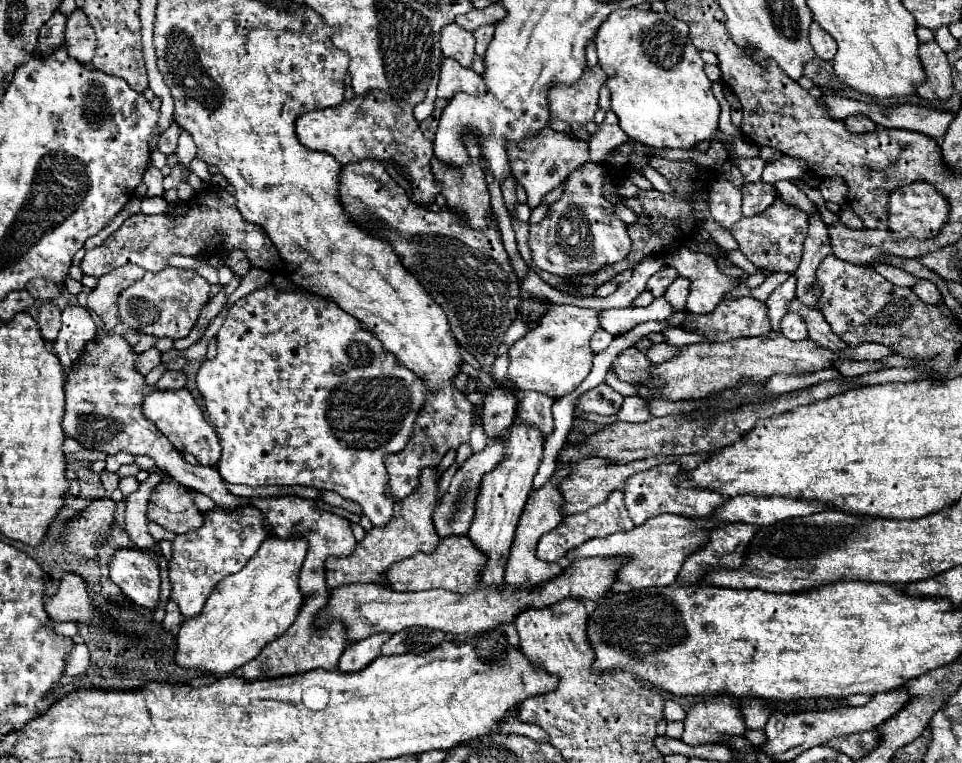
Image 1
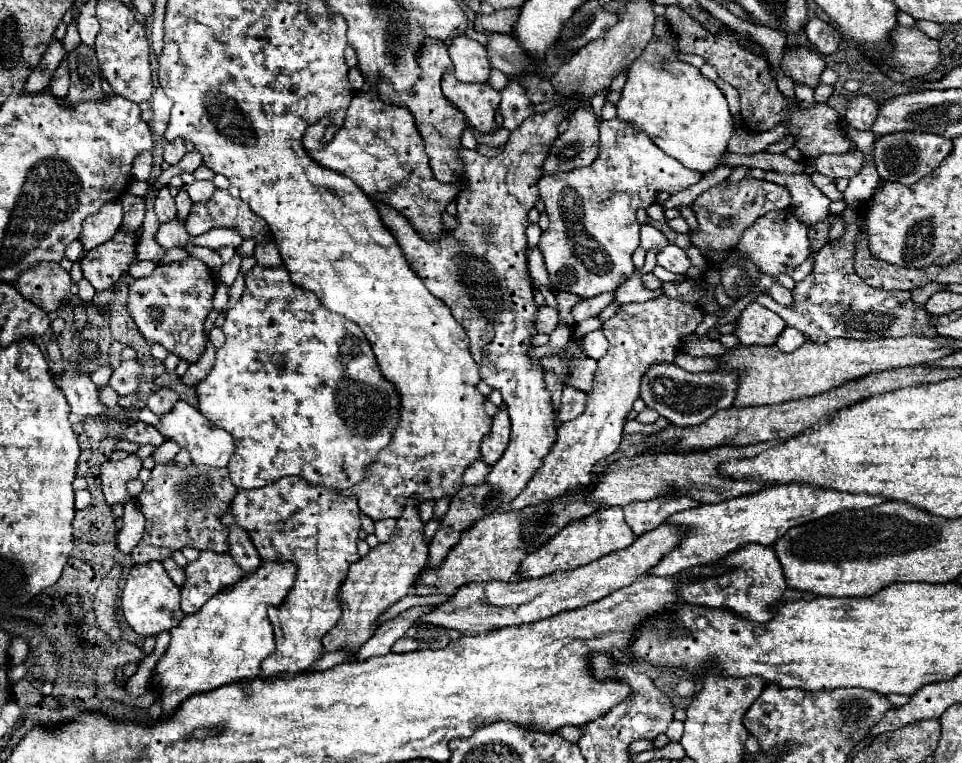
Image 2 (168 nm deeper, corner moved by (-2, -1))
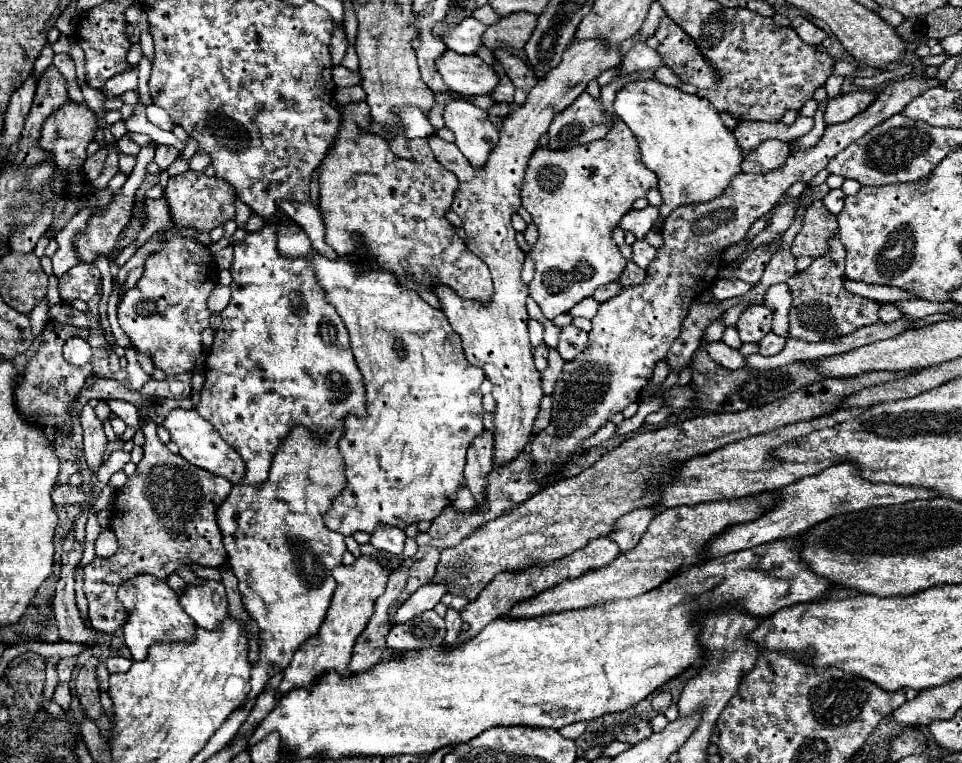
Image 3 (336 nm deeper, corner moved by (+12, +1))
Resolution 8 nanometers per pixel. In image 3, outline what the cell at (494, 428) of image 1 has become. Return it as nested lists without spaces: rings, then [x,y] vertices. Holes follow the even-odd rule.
[[[490,432],[480,434],[474,444],[468,448],[466,460],[466,486],[478,502],[478,508],[484,508],[484,492],[486,492],[486,476],[494,470],[494,436]]]

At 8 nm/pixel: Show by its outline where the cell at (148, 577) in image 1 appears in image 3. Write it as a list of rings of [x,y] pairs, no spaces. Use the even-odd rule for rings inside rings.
[[[136,576],[120,586],[118,598],[128,610],[128,622],[124,624],[124,640],[132,652],[132,660],[142,662],[148,656],[148,648],[156,642],[192,642],[196,636],[196,624],[186,616],[184,608],[178,604],[176,592],[154,576]]]

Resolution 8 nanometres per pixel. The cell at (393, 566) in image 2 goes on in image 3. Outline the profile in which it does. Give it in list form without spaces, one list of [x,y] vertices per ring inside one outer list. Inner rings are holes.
[[[362,556],[352,566],[342,566],[342,564],[336,566],[332,576],[336,580],[336,590],[332,594],[330,608],[326,612],[322,628],[318,630],[316,636],[306,640],[306,644],[302,644],[302,648],[294,654],[290,666],[284,670],[284,680],[278,686],[280,694],[286,694],[294,688],[310,690],[312,684],[328,670],[334,670],[340,676],[346,676],[350,656],[352,656],[352,646],[356,638],[362,634],[362,630],[366,628],[370,616],[374,614],[374,602],[384,592],[386,580],[390,576],[390,568],[382,558]]]

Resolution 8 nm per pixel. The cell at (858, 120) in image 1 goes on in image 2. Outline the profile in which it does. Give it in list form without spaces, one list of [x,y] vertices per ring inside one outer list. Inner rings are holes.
[[[856,96],[846,110],[846,122],[856,130],[870,130],[878,116],[878,104],[868,96]]]

